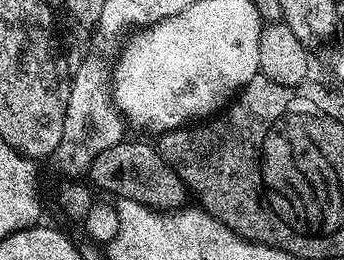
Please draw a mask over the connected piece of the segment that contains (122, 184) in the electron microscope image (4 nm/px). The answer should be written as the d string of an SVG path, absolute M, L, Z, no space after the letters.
M123 140L104 152L94 156L86 178L97 191L112 194L116 198L129 198L143 206L150 206L154 210L171 212L179 210L185 205L186 191L180 177L168 167L159 149L148 142L130 142Z

